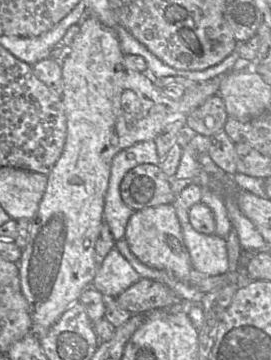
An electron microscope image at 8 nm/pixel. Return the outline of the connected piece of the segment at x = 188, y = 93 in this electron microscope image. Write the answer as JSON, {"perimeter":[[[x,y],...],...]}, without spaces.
{"perimeter":[[[93,16],[79,23],[79,32],[60,59],[62,68],[62,102],[66,116],[66,141],[60,158],[47,175],[48,181],[38,211],[29,224],[29,240],[18,262],[20,284],[32,320],[30,333],[44,338],[62,314],[75,302],[94,280],[98,267],[95,244],[103,218],[105,194],[108,188],[113,157],[121,150],[141,141],[154,140],[165,126],[183,119],[206,99],[217,95],[223,76],[200,82],[185,90],[179,99],[170,99],[154,84],[148,72],[139,72],[125,60],[119,40],[110,28]]]}

